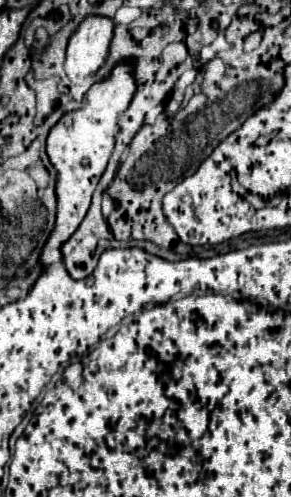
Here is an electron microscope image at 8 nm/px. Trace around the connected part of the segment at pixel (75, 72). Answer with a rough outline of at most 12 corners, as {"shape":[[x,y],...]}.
{"shape":[[86,16],[68,40],[72,82],[94,74],[108,54],[114,24]]}

